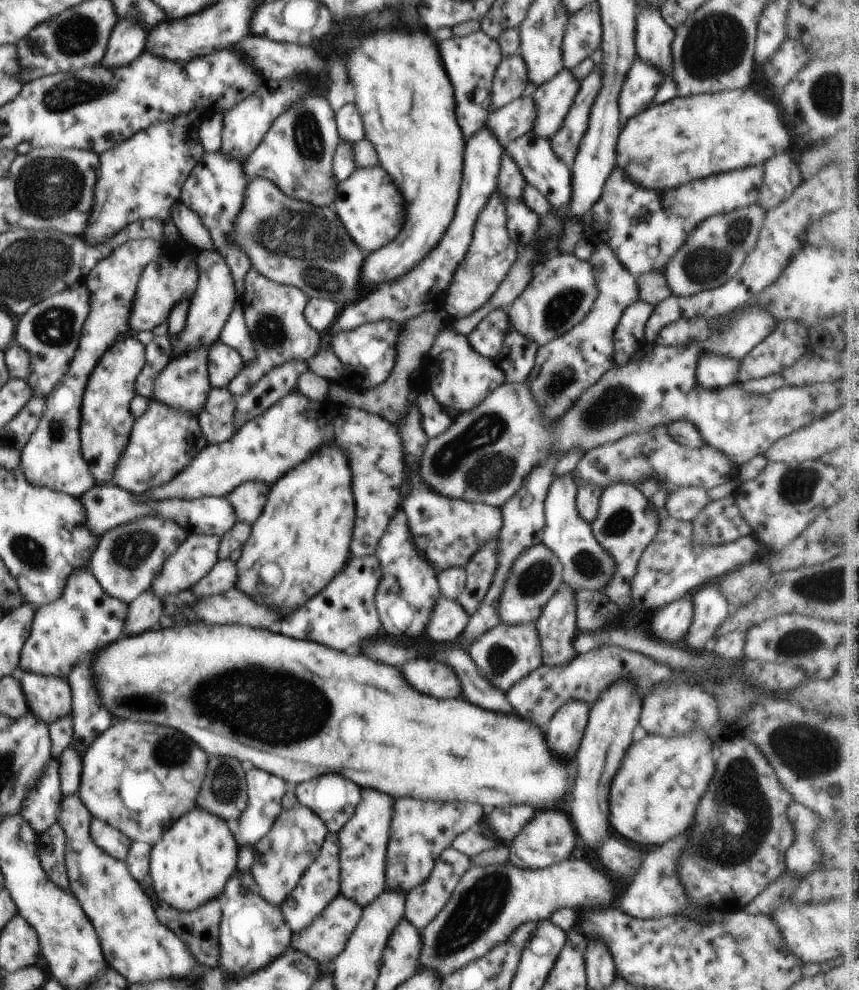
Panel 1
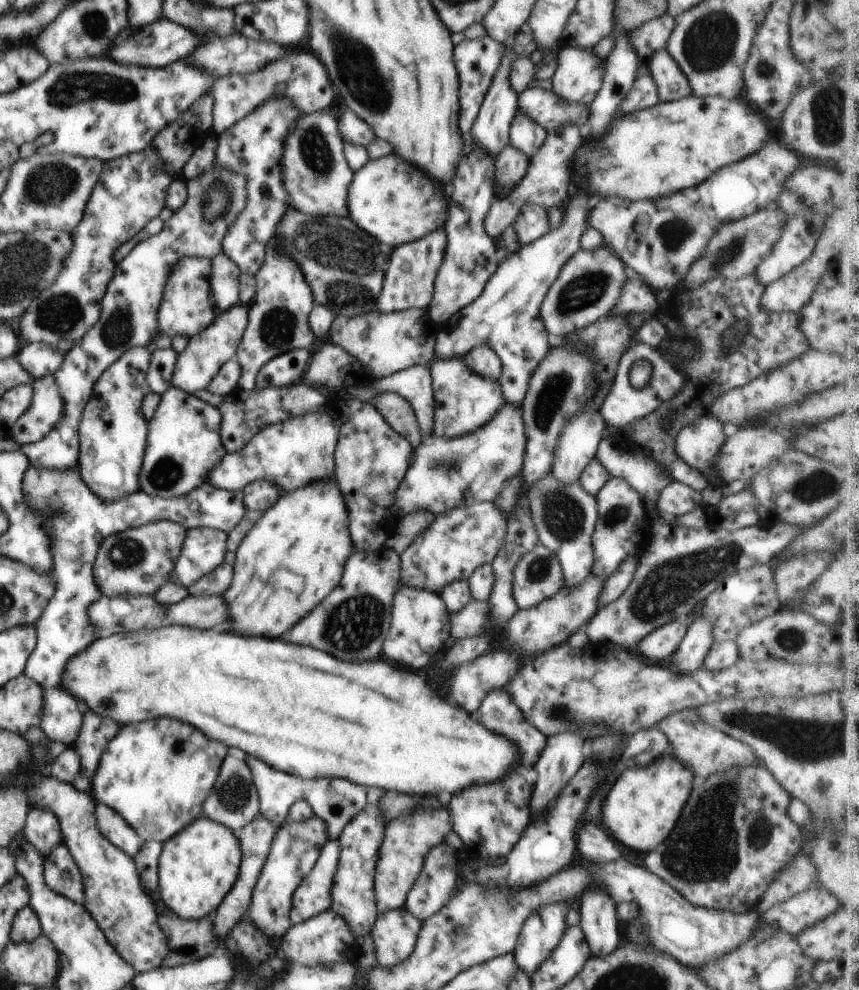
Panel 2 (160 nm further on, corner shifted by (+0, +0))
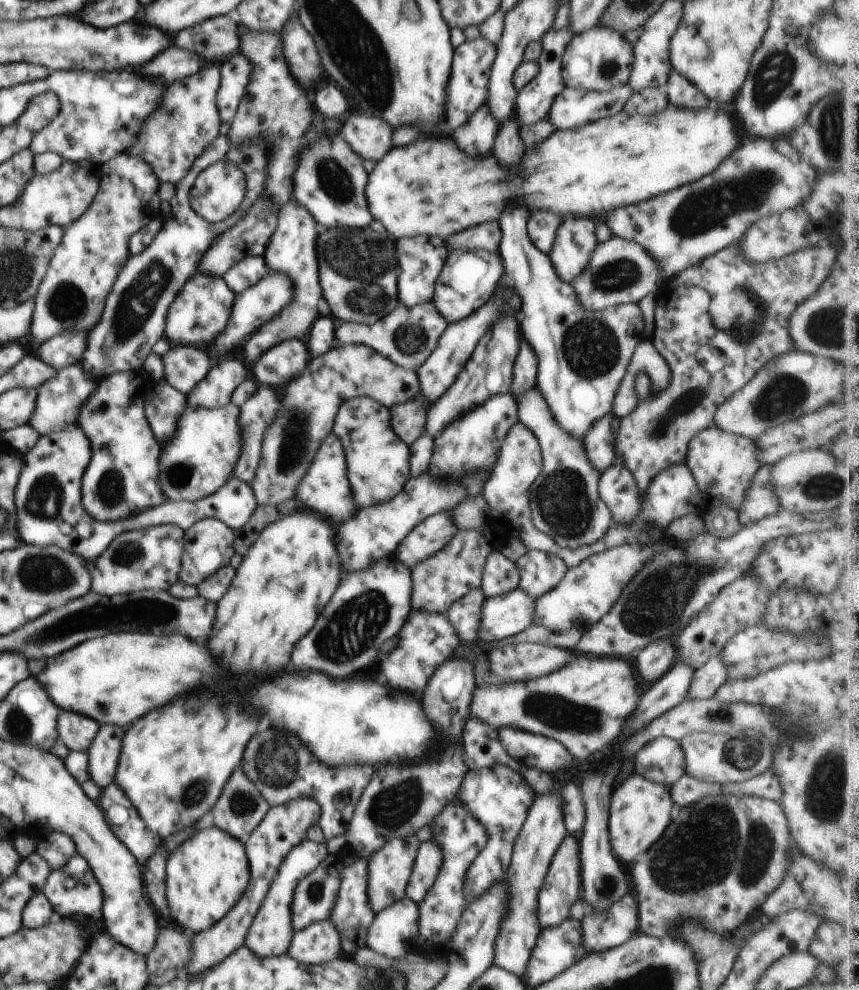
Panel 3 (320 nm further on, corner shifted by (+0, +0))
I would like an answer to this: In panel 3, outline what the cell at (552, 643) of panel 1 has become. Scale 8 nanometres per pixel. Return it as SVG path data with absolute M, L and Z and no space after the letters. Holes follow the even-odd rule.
M538 387L524 392L518 400L518 418L534 432L542 454L542 472L530 486L532 522L538 531L544 531L558 548L582 548L592 546L606 536L612 523L608 506L600 499L598 482L601 474L594 470L584 452L582 438L564 432L542 396Z

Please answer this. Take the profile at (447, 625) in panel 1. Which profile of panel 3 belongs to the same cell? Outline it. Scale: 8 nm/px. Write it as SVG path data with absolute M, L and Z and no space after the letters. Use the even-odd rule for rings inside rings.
M520 588L507 594L485 598L480 614L478 642L487 647L490 642L512 638L532 625L536 600L528 598Z

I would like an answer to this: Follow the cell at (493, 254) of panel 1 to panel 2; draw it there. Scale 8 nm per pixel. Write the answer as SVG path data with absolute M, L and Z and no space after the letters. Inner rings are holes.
M508 140L504 150L496 158L496 182L504 188L512 188L526 174L526 168L528 168L526 154L514 148L514 145Z

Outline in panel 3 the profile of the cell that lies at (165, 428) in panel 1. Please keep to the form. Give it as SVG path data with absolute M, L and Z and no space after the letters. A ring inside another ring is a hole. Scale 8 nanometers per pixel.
M186 404L182 416L180 416L180 424L178 424L178 432L172 438L172 442L164 448L162 456L160 456L160 472L158 472L158 486L160 492L166 494L166 500L201 500L214 494L216 490L220 490L228 478L234 472L234 466L240 458L240 450L242 450L242 428L238 424L240 418L240 408L234 404L222 406L222 408L192 408L190 404Z

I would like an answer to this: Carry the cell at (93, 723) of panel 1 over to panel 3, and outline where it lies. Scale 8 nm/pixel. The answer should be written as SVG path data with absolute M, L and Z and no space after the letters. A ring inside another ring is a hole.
M100 726L88 748L88 772L101 790L114 782L122 736L124 728L120 726Z

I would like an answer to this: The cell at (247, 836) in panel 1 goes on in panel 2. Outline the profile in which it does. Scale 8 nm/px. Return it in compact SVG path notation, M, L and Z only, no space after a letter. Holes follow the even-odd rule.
M248 755L246 757L247 765L250 767L255 787L257 788L257 795L259 796L259 814L268 820L276 824L282 824L287 820L289 808L295 802L306 801L313 810L313 814L321 818L326 825L327 838L330 841L339 840L339 836L342 834L344 827L368 804L368 794L364 786L360 784L354 784L354 782L348 782L348 780L328 780L328 778L317 779L303 779L287 772L279 771L275 769L271 764L264 762L262 759L255 756Z

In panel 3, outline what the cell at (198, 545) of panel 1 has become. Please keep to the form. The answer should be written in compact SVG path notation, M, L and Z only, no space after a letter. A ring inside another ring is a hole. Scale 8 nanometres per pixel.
M200 520L185 531L184 552L182 552L181 570L178 578L184 584L197 586L208 576L216 574L220 568L229 565L234 554L234 530L226 524L222 524L220 520Z

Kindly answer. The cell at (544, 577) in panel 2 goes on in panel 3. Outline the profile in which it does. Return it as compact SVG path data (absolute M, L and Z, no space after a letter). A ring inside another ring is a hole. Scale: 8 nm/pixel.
M538 550L525 552L516 561L516 566L520 572L518 588L534 600L556 588L569 569L556 554Z

